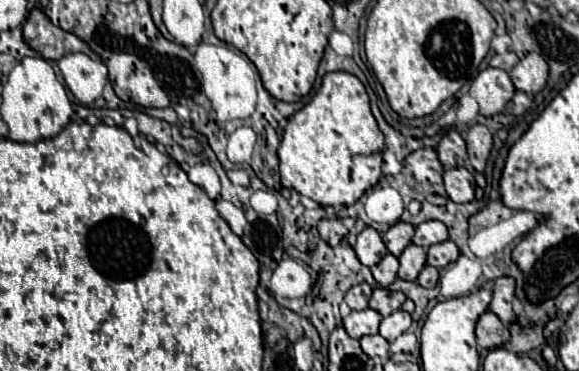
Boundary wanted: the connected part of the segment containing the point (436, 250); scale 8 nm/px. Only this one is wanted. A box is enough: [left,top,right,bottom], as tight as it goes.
[427,241,459,269]

